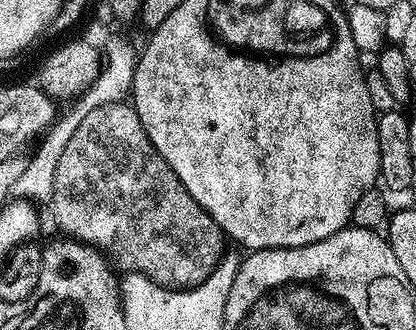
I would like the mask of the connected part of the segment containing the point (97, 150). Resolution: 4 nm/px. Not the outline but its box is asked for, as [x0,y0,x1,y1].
[46,101,226,290]

